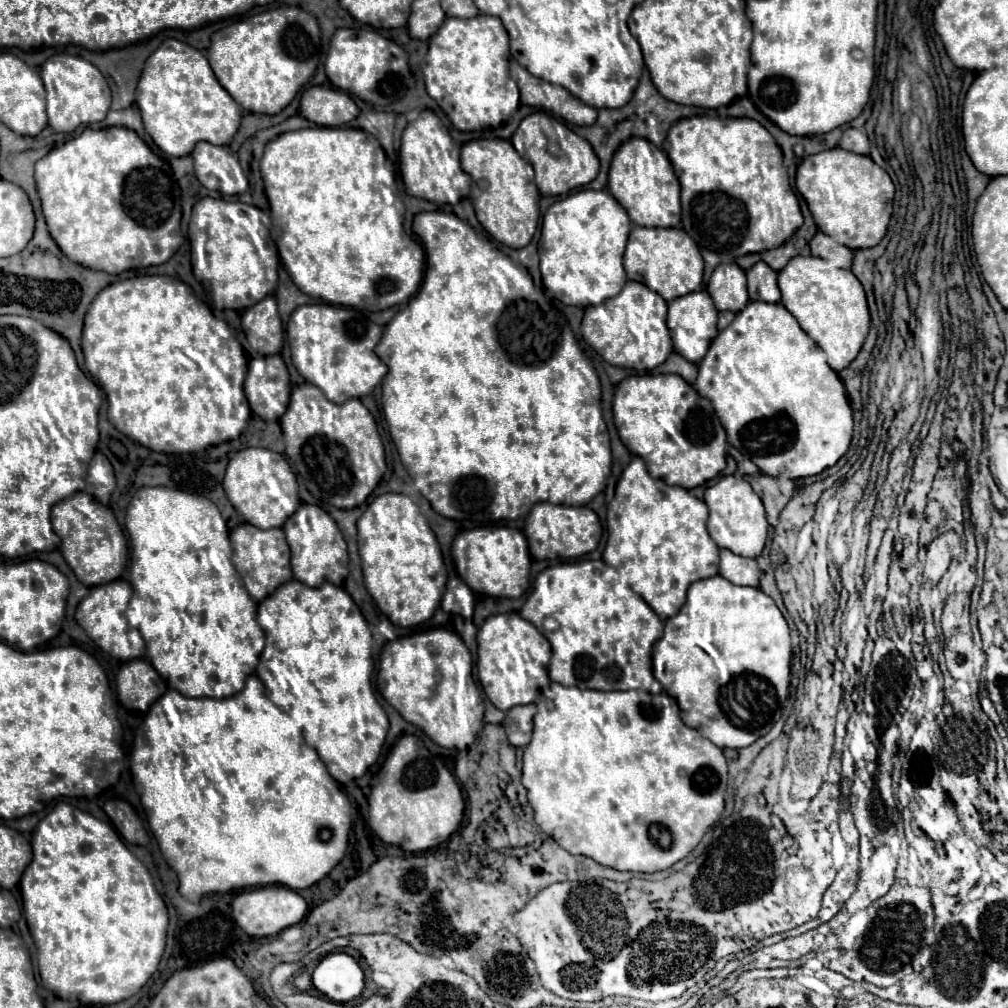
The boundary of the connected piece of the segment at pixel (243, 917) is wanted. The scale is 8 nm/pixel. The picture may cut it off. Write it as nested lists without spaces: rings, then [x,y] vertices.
[[[282,885],[243,890],[234,896],[232,901],[232,917],[240,925],[240,929],[250,937],[278,935],[282,929],[303,921],[308,910],[306,901],[296,891],[290,891],[288,887],[282,887]]]

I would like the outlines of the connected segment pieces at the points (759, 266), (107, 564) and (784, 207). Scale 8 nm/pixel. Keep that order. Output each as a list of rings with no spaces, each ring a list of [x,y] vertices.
[[[758,261],[752,269],[748,269],[746,277],[748,277],[750,301],[766,301],[766,303],[780,301],[780,289],[776,283],[778,273],[770,269],[764,261]]]
[[[74,493],[70,499],[56,503],[52,507],[52,529],[62,539],[60,551],[80,583],[84,583],[86,587],[94,587],[106,585],[120,577],[128,559],[126,537],[114,513],[98,503],[92,495]]]
[[[706,115],[688,117],[688,119],[680,119],[678,123],[674,123],[670,127],[666,141],[668,141],[668,145],[666,145],[668,159],[672,161],[674,173],[680,181],[680,187],[682,187],[682,227],[700,247],[710,249],[710,251],[720,253],[720,255],[728,255],[728,257],[740,257],[740,255],[748,255],[748,253],[762,253],[762,251],[768,251],[768,249],[774,249],[774,247],[782,245],[804,223],[804,217],[802,217],[802,211],[800,211],[800,201],[798,201],[796,193],[790,187],[788,171],[782,163],[782,149],[778,147],[774,137],[758,121],[746,119],[746,117],[744,119],[734,119],[734,117],[720,119],[719,116]]]

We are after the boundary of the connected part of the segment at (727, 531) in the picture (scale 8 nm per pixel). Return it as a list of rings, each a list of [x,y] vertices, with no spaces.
[[[738,475],[720,477],[714,485],[710,485],[706,489],[704,501],[710,509],[708,533],[718,547],[730,549],[736,555],[752,557],[752,559],[762,553],[764,543],[766,543],[768,523],[766,523],[762,501],[758,499],[758,495],[754,495],[754,489],[750,487],[750,483],[746,479],[742,479]]]

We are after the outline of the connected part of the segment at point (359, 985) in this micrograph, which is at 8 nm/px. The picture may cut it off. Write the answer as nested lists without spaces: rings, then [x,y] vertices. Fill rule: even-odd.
[[[348,953],[326,955],[312,973],[314,987],[332,1001],[348,1003],[364,991],[364,971]]]

